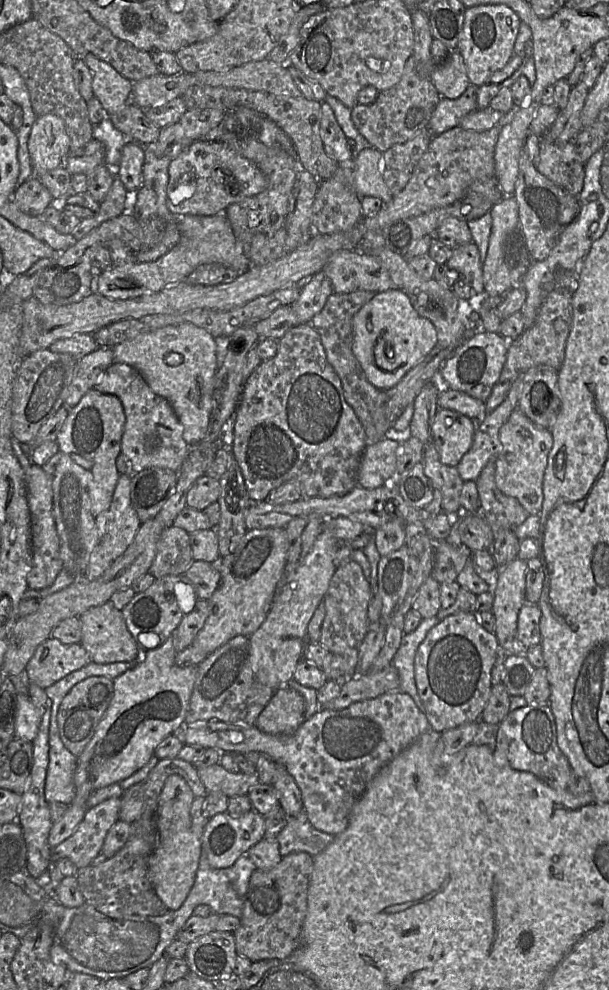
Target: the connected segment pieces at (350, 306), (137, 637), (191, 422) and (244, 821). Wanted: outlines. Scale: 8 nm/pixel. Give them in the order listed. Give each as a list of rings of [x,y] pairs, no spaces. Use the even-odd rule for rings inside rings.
[[[355,291],[348,294],[332,293],[323,309],[310,321],[310,325],[320,335],[329,364],[341,381],[347,403],[352,407],[364,428],[367,445],[384,439],[386,433],[393,426],[393,423],[385,417],[386,390],[374,387],[367,380],[360,363],[352,352],[353,317],[375,294],[372,291]]]
[[[184,574],[155,578],[150,587],[141,593],[135,594],[130,602],[121,610],[127,629],[141,652],[157,648],[161,645],[172,635],[182,617],[193,609],[190,599],[186,599],[186,596],[184,596],[178,601],[175,594],[172,593],[172,589],[174,589],[172,587],[173,583],[179,582],[184,582],[185,585],[191,583]]]
[[[181,323],[140,334],[113,347],[112,363],[127,364],[137,370],[150,389],[170,403],[189,445],[208,437],[217,371],[215,339],[208,331],[191,323]]]
[[[254,810],[241,816],[232,816],[227,811],[210,818],[201,835],[201,848],[211,865],[216,869],[231,867],[237,859],[264,838],[265,817]]]

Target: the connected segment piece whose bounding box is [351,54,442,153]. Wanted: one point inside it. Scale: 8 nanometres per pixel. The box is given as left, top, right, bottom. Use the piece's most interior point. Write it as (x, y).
(398, 114)

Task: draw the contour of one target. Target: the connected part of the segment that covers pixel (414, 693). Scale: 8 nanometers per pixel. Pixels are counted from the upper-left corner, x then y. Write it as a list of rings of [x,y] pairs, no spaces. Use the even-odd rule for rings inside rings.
[[[437,616],[423,618],[413,632],[404,634],[392,662],[399,674],[400,690],[407,693],[414,700],[420,711],[424,713],[425,709],[415,680],[415,658],[417,650],[424,641],[427,633],[439,622],[440,620]]]

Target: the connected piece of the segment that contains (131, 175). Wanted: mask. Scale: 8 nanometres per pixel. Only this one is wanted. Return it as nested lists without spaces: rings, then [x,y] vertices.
[[[128,140],[122,149],[121,159],[114,168],[115,175],[120,179],[130,196],[143,183],[144,159],[144,146]]]

